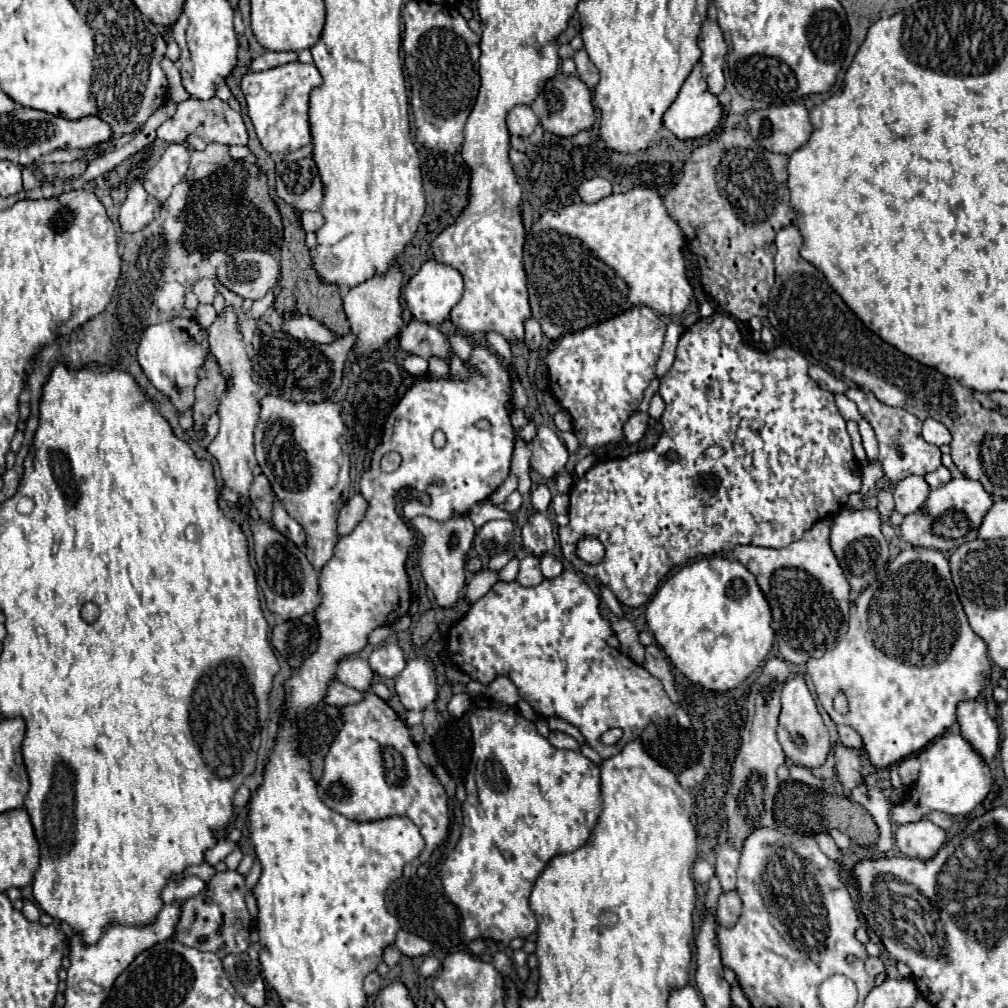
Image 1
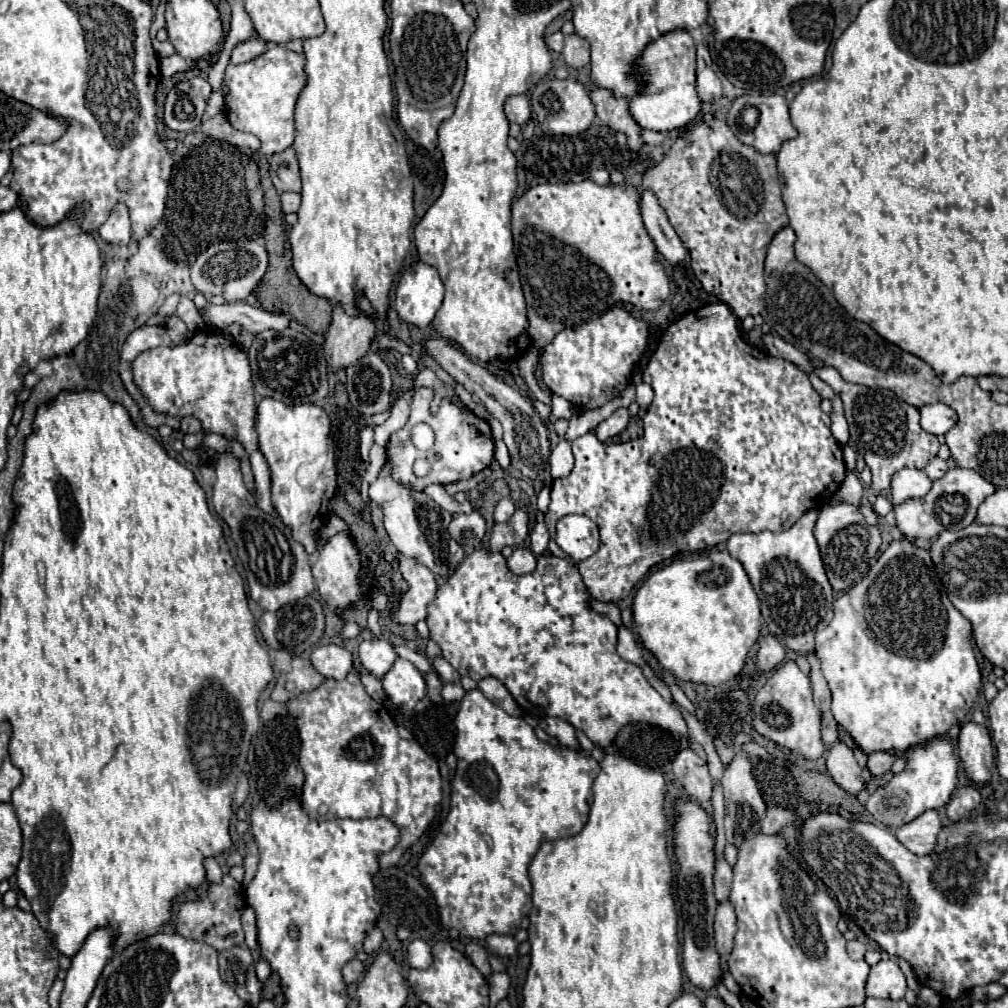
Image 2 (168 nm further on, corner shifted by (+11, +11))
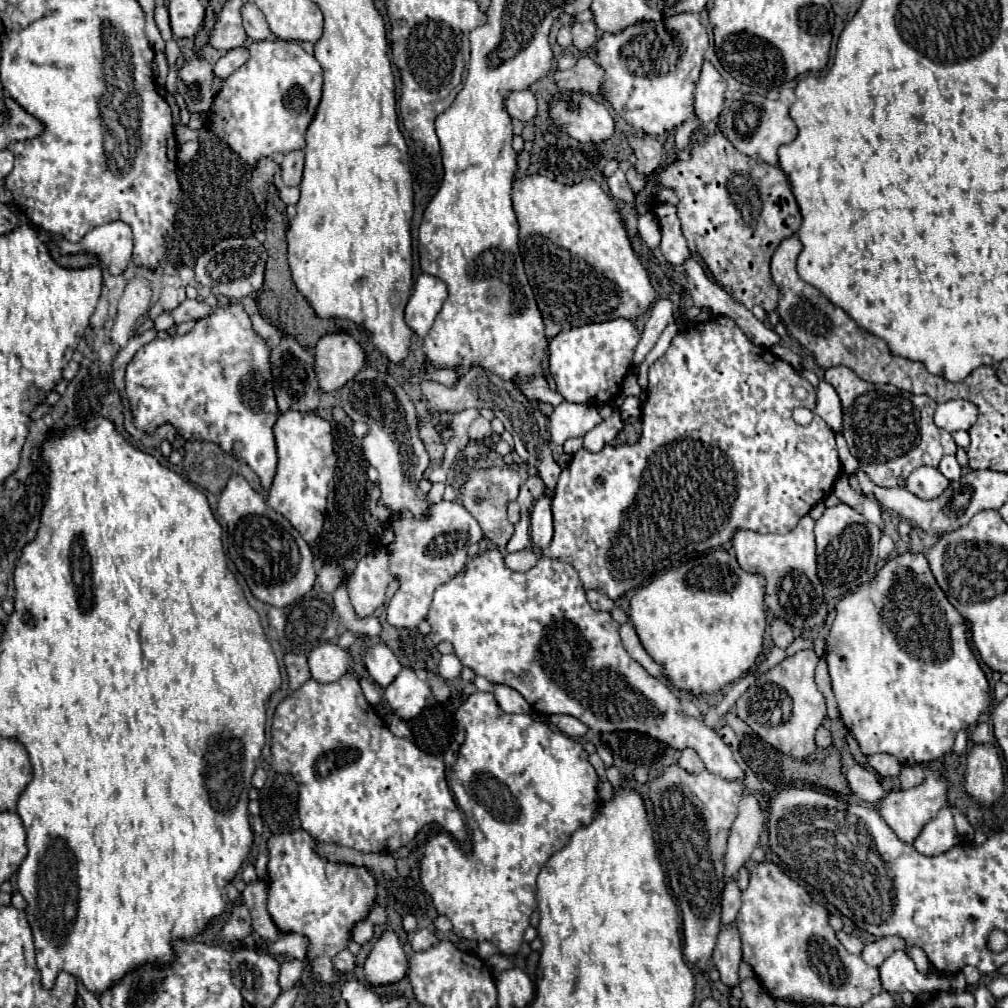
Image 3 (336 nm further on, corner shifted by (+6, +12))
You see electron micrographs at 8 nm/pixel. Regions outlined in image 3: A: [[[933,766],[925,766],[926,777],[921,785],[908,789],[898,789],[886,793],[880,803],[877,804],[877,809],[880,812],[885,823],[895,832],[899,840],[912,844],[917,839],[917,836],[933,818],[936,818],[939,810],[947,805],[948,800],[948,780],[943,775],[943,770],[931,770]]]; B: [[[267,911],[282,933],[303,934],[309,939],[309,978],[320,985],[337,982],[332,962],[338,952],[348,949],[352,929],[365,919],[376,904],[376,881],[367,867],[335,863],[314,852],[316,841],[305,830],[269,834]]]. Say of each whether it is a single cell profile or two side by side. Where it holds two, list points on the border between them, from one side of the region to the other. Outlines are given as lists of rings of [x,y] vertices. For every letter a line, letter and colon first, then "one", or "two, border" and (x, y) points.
A: one
B: one

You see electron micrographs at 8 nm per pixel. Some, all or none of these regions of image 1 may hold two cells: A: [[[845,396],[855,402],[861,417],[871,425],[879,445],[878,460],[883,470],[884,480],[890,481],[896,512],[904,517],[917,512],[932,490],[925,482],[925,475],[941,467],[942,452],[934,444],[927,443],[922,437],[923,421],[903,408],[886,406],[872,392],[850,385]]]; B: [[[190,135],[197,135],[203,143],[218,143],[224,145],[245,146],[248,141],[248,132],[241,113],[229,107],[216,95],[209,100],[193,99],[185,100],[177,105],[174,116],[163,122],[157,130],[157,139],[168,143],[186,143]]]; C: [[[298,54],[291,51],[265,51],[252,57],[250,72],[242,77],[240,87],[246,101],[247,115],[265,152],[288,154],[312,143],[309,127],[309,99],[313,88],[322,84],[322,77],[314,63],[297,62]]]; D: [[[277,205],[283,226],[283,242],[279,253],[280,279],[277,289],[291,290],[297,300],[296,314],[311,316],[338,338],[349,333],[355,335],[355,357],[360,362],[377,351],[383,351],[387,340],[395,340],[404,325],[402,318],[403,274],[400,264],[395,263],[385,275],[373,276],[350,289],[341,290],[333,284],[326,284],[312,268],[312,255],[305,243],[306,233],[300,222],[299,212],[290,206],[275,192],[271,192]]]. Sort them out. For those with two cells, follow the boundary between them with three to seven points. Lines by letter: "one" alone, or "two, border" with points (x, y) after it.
A: two, border (923, 477), (918, 474), (907, 475), (891, 486)
B: one
C: two, border (295, 61), (288, 61), (268, 69), (250, 72)
D: two, border (341, 290), (342, 308), (349, 324), (350, 332)

